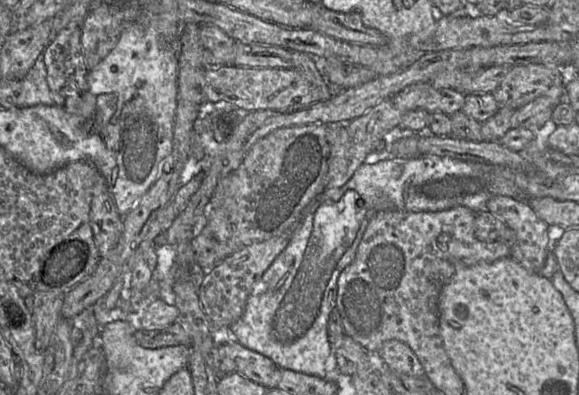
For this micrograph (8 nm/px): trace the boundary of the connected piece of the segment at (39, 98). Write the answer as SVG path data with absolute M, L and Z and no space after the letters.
M42 54L21 79L22 90L17 103L20 107L55 105L46 81L47 69Z

